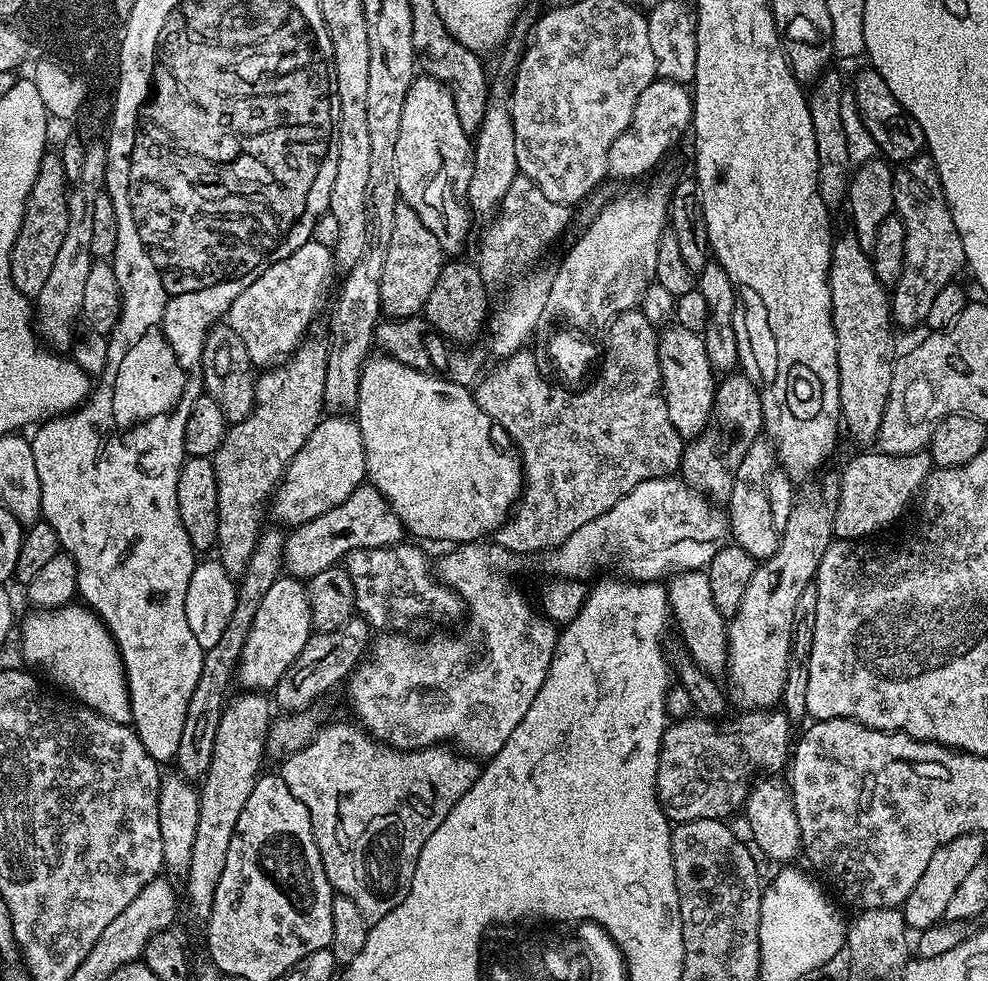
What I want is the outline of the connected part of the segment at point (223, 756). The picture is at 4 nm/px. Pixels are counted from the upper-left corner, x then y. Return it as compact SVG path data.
M244 690L239 693L241 696L233 695L228 703L224 705L224 713L218 722L218 734L214 734L214 754L210 758L210 766L208 771L202 777L202 783L199 785L200 805L198 806L198 834L194 834L194 850L190 853L190 866L186 873L186 881L188 880L188 904L192 907L192 916L200 922L207 922L212 913L214 906L214 890L218 890L218 878L222 878L222 870L226 870L226 853L230 850L230 838L234 834L234 826L238 826L238 818L242 814L242 806L246 806L246 798L250 798L250 790L254 790L257 780L262 775L260 767L264 764L264 756L266 757L266 741L268 739L268 730L270 727L270 715L268 716L268 704L270 708L270 700L267 695L261 694L256 690Z

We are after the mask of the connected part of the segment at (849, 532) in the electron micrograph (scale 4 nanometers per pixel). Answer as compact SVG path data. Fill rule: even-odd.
M872 450L861 451L864 452L861 456L854 457L844 469L839 469L838 510L832 527L835 539L860 542L890 527L907 510L908 503L917 499L929 474L934 471L928 450L905 456L891 456L879 450L868 451Z

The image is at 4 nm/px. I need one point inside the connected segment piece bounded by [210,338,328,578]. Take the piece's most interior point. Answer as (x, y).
(250, 462)

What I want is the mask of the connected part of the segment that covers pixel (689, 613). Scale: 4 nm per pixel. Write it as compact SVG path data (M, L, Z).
M707 571L675 573L666 584L668 604L671 606L672 618L680 630L682 640L688 650L687 655L704 673L713 678L723 675L728 663L728 631L727 619L714 603L710 580Z

